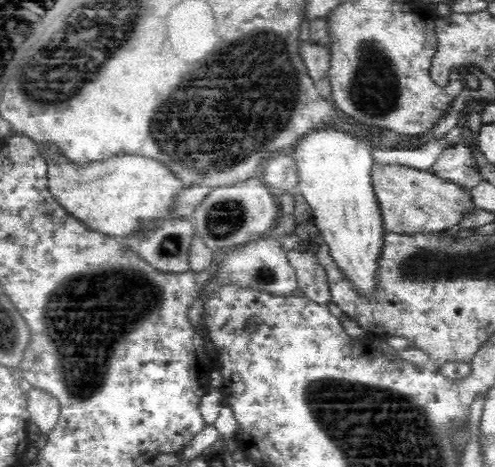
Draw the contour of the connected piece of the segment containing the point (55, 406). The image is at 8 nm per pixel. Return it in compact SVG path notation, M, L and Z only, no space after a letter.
M32 387L26 395L29 420L34 421L40 427L43 436L56 424L60 403L51 392L38 387Z

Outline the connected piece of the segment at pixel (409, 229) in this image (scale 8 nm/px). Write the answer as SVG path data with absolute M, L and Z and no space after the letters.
M374 161L370 168L370 179L384 231L412 233L438 232L449 227L455 229L463 215L474 210L467 190L436 177L430 170L423 171L406 165L380 164Z

